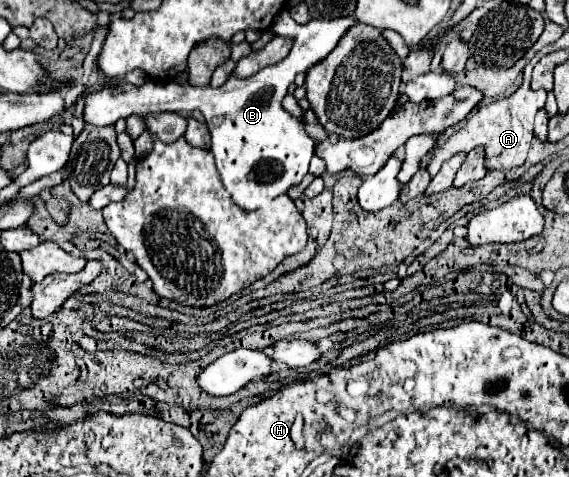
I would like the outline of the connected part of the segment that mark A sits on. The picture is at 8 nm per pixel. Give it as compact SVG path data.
M531 60L527 64L525 74L523 74L523 84L509 98L499 100L499 102L491 102L491 104L481 106L479 110L475 110L467 118L463 128L453 132L441 146L437 146L433 150L433 156L427 162L429 176L435 176L441 168L441 162L449 160L453 154L471 152L473 148L479 148L479 146L485 150L485 168L487 168L487 172L491 172L491 170L511 170L511 168L523 166L523 162L527 160L529 144L533 140L533 118L543 108L545 98L547 98L545 90L535 92L529 86L533 64L535 64L535 60Z

